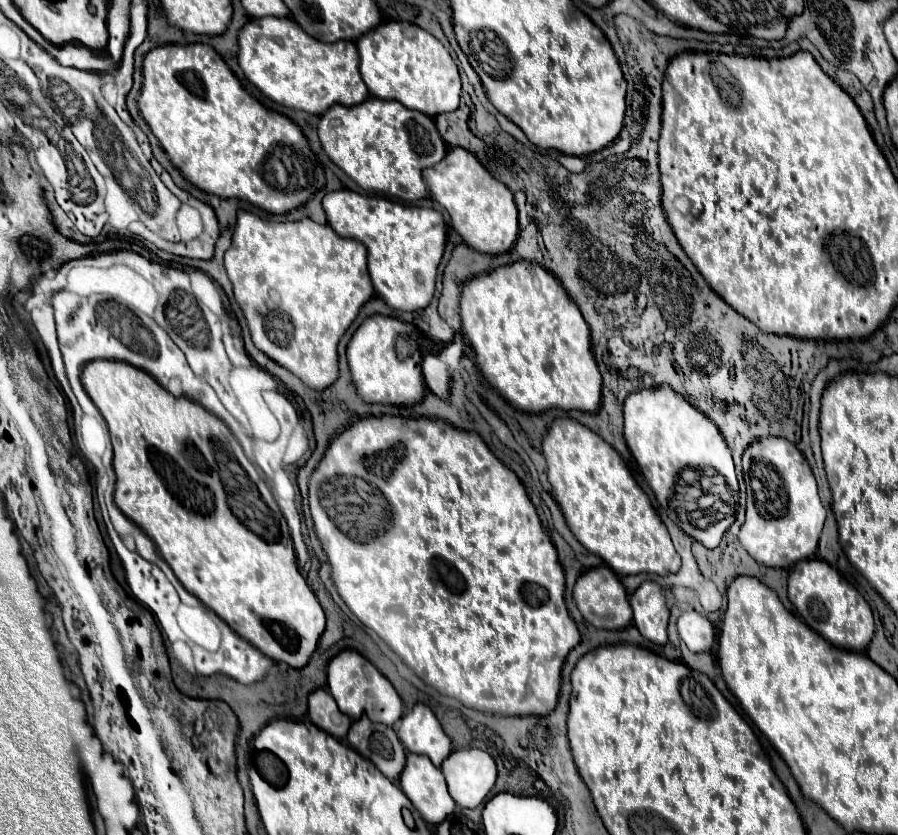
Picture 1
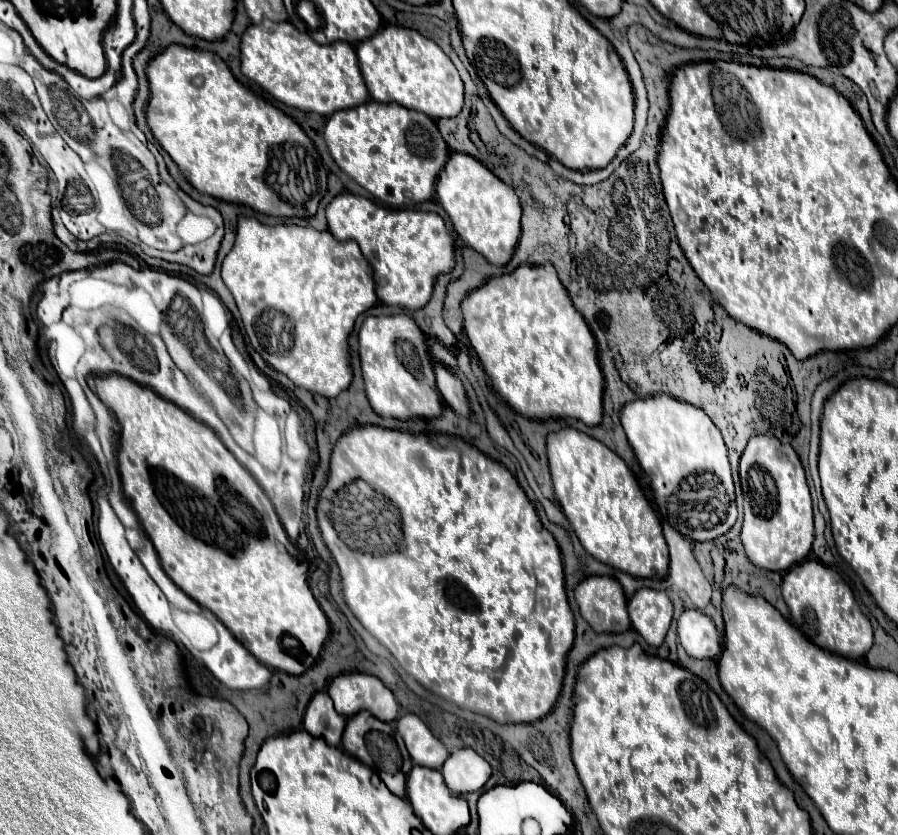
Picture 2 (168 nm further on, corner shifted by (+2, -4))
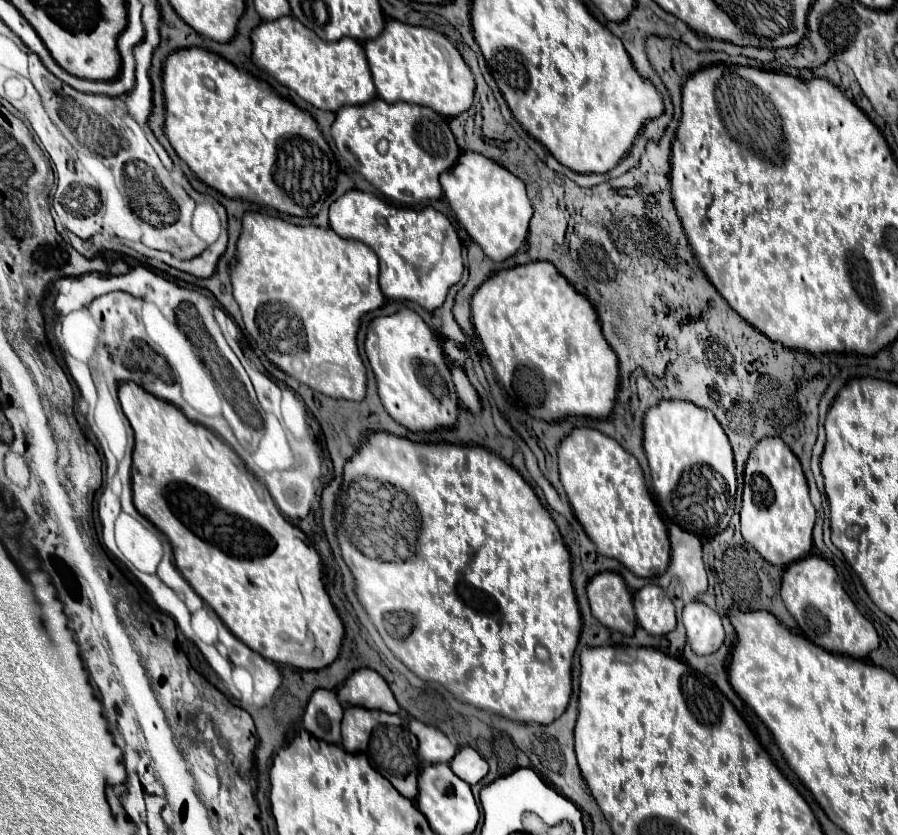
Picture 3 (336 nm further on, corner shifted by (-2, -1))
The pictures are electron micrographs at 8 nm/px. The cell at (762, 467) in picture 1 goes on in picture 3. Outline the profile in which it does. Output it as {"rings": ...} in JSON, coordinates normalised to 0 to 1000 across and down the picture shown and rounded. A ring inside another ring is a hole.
{"rings":[[[869,523],[849,526],[835,543],[829,562],[824,619],[829,646],[840,653],[855,674],[873,679],[902,662],[909,610],[902,600],[889,547],[880,540],[880,535],[875,535],[875,531],[871,531]]]}

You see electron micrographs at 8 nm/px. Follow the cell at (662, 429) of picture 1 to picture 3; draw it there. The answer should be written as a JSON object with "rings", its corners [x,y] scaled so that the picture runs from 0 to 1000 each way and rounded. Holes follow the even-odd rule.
{"rings":[[[735,480],[724,487],[717,497],[717,540],[728,593],[748,626],[784,646],[811,631],[820,590],[817,547],[808,519],[788,490],[764,480]]]}

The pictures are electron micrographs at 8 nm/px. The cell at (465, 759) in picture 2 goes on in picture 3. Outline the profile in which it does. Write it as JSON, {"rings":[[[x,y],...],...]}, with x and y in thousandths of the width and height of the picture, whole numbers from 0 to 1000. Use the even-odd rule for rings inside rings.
{"rings":[[[514,895],[501,911],[501,921],[521,940],[532,938],[543,926],[543,914],[526,895]]]}

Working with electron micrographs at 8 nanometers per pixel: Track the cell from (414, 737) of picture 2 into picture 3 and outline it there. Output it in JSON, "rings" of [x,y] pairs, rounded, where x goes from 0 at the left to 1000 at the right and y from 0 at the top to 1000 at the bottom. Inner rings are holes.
{"rings":[[[463,861],[457,863],[457,875],[465,885],[465,899],[472,909],[472,914],[501,914],[508,904],[510,895],[503,892],[503,887],[488,873],[472,868]]]}

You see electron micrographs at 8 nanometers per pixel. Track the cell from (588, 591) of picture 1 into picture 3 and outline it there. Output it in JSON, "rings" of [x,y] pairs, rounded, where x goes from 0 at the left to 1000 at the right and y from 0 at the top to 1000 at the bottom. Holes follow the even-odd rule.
{"rings":[[[673,684],[666,686],[653,703],[659,737],[677,753],[704,760],[708,753],[708,737],[704,727],[704,713],[693,689]]]}

